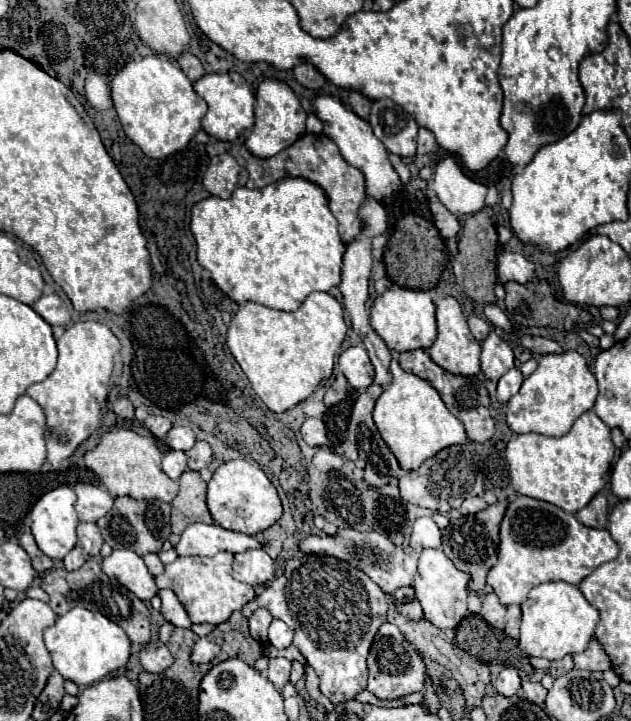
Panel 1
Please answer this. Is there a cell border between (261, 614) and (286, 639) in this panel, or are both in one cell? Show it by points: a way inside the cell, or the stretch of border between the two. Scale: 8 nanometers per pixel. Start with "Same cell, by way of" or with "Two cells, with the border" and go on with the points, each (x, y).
Two cells, with the border (268, 643), (267, 632), (269, 631), (270, 623), (273, 620)

